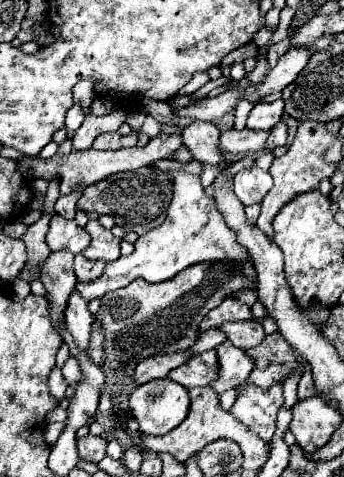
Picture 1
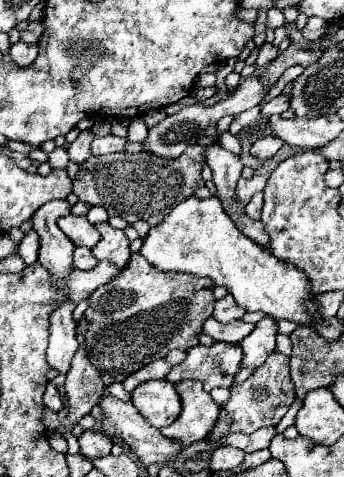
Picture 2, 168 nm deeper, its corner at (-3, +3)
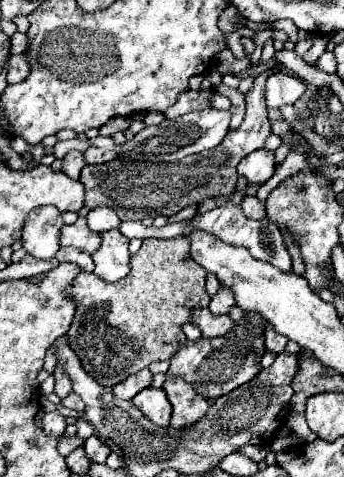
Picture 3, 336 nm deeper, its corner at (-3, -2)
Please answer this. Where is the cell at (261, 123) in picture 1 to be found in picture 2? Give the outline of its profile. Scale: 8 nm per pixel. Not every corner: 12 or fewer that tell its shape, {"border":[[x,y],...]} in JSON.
{"border":[[278,95],[262,105],[262,115],[280,115],[290,105],[288,95]]}

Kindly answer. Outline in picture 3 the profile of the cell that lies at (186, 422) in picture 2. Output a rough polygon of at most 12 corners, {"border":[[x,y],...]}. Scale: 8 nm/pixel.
{"border":[[168,376],[164,392],[172,404],[172,428],[192,426],[206,410],[182,378]]}

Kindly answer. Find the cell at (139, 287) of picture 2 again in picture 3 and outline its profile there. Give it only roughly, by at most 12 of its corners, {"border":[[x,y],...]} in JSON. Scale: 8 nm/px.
{"border":[[144,238],[80,272],[68,344],[100,386],[170,356],[208,306],[190,242]]}

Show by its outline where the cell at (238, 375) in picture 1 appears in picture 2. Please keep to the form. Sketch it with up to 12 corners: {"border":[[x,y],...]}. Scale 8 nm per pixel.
{"border":[[262,319],[240,341],[240,367],[258,369],[276,349],[276,323]]}

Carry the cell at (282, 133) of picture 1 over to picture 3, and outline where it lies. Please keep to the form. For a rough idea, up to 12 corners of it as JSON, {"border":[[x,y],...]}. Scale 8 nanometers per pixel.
{"border":[[262,148],[240,162],[248,184],[264,184],[274,174],[274,152]]}

